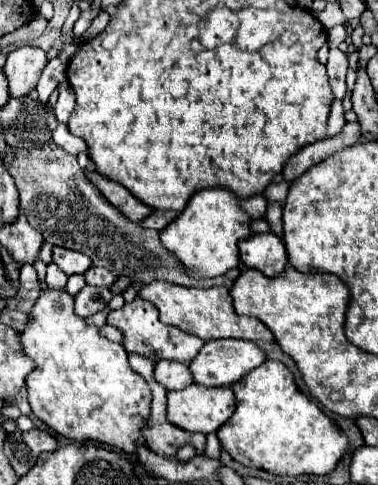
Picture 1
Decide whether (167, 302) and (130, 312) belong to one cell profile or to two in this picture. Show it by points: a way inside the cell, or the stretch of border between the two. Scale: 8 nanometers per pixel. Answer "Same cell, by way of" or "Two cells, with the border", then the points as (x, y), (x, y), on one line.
Two cells, with the border (138, 296), (155, 305), (158, 309), (161, 323), (178, 327), (185, 331), (185, 333), (195, 335), (195, 337), (202, 339), (204, 342)

